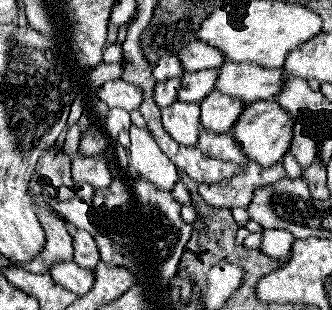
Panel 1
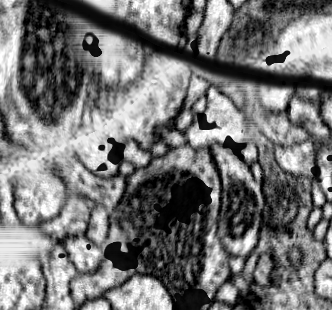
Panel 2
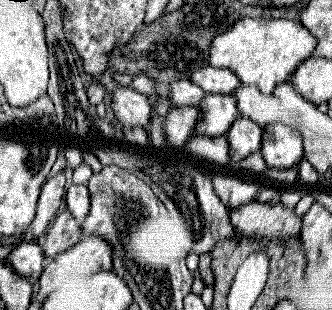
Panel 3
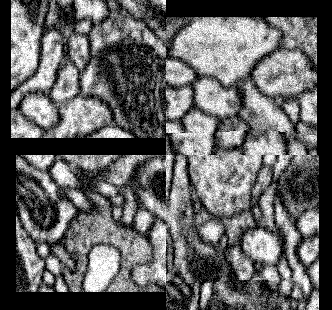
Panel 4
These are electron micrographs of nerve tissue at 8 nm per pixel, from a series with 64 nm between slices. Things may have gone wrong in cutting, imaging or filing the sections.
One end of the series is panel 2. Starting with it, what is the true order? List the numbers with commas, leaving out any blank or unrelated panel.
2, 1, 4, 3

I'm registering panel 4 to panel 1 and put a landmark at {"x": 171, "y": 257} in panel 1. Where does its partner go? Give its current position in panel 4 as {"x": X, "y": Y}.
{"x": 56, "y": 232}

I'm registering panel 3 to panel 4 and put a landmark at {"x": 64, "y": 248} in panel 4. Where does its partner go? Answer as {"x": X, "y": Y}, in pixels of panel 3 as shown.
{"x": 213, "y": 268}

